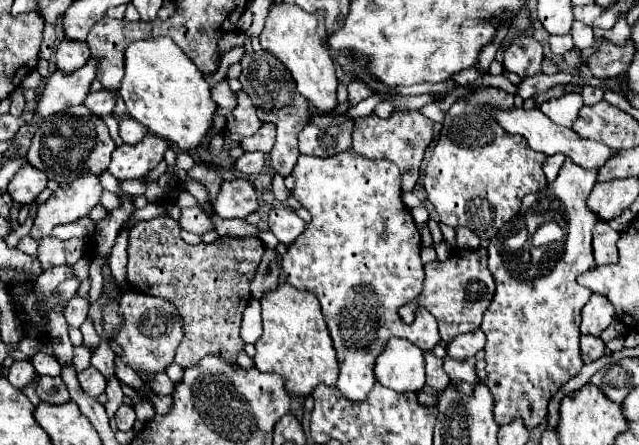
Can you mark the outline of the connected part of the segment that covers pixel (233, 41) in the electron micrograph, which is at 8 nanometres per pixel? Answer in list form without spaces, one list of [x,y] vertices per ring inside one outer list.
[[[231,31],[231,33],[225,33],[223,37],[219,41],[219,56],[220,59],[224,56],[224,54],[234,48],[244,45],[246,43],[246,36],[243,33]]]

